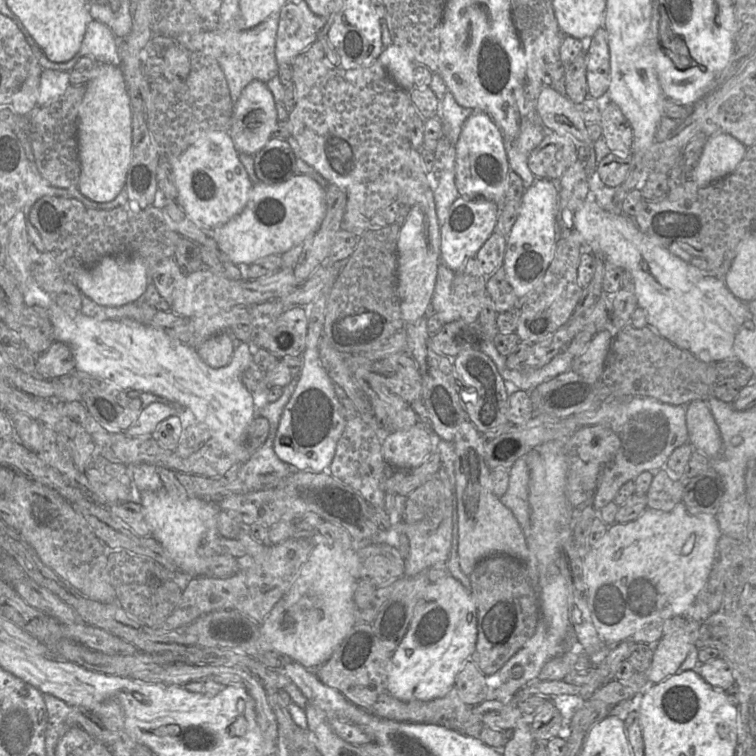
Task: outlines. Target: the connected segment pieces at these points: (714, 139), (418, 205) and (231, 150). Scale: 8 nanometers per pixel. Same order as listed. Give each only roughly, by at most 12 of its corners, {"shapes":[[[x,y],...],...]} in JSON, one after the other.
{"shapes":[[[727,133],[708,137],[691,178],[732,173],[748,147]],[[427,188],[397,243],[402,319],[431,305],[440,259],[440,222]],[[228,131],[171,160],[177,203],[204,231],[254,184]]]}

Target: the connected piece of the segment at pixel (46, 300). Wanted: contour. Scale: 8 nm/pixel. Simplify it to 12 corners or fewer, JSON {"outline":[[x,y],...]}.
{"outline":[[25,216],[6,269],[48,310],[75,371],[152,393],[244,462],[253,346],[207,365],[193,346],[132,319],[59,306],[30,269]]}

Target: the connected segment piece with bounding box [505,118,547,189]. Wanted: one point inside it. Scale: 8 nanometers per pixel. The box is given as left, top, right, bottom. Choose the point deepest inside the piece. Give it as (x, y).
(531, 133)

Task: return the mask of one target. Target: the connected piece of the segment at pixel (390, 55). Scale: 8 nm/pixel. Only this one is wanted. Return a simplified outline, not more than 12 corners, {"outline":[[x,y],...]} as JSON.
{"outline":[[402,46],[385,47],[378,59],[391,78],[409,91],[416,63]]}

